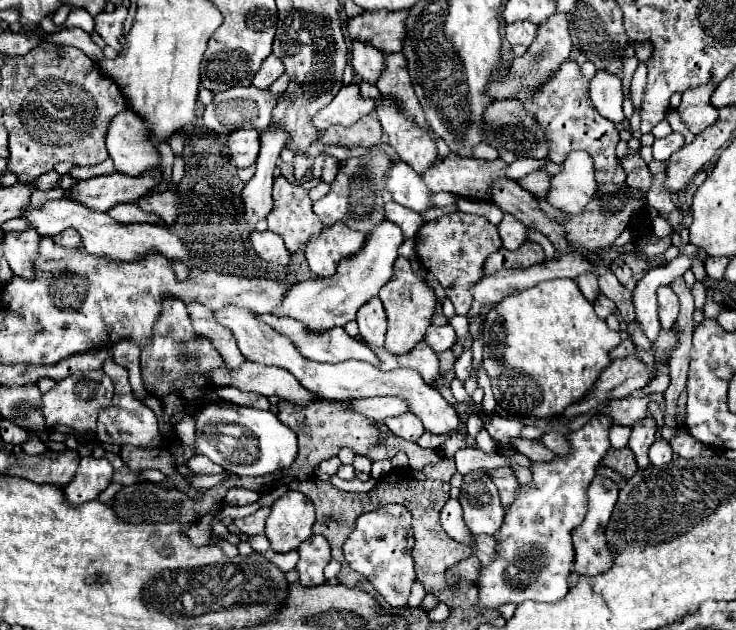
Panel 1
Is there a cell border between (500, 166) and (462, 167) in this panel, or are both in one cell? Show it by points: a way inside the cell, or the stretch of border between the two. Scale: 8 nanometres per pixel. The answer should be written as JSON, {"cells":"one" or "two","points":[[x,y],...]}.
{"cells":"one","points":[[480,172]]}

